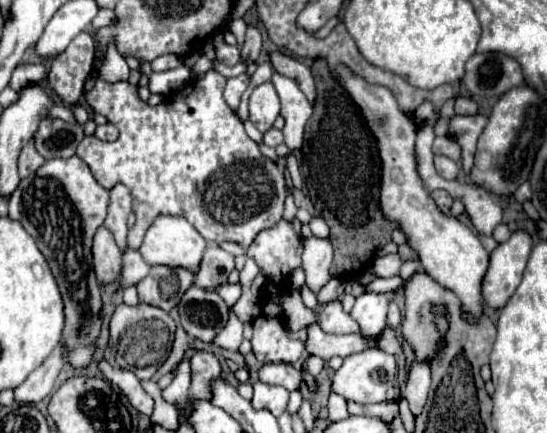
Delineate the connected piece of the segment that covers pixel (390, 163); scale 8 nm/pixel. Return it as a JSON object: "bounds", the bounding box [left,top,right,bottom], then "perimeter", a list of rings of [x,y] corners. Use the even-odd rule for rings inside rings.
{"bounds":[337,67,489,321],"perimeter":[[[339,67],[337,69],[343,87],[349,91],[349,95],[353,97],[353,101],[361,107],[365,121],[369,125],[369,129],[373,131],[373,135],[377,137],[379,143],[379,155],[383,161],[383,185],[381,185],[381,211],[385,213],[387,219],[397,221],[399,227],[405,231],[409,245],[415,249],[415,253],[421,259],[421,265],[425,269],[425,273],[431,273],[431,277],[445,289],[453,291],[459,301],[461,301],[461,313],[463,317],[467,317],[467,321],[479,321],[479,317],[485,313],[485,301],[481,297],[481,287],[483,287],[483,277],[489,269],[489,251],[481,245],[481,241],[477,239],[477,235],[463,225],[459,219],[455,217],[445,217],[439,207],[435,205],[435,201],[431,199],[429,191],[423,189],[421,185],[421,177],[417,173],[417,163],[415,163],[415,137],[417,137],[417,129],[411,121],[409,115],[405,115],[399,107],[397,101],[393,97],[393,93],[387,87],[381,85],[369,85],[367,81],[363,81],[361,77],[353,75],[347,67]]]}

